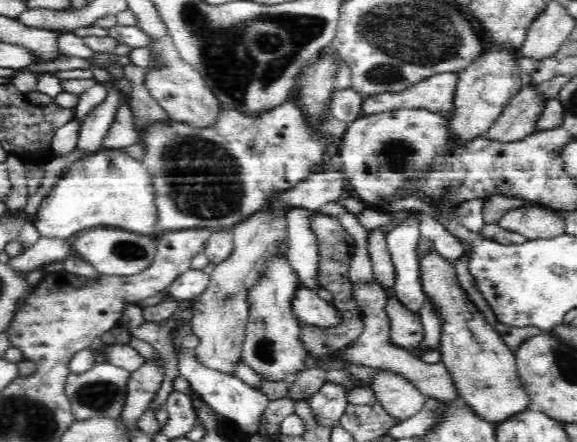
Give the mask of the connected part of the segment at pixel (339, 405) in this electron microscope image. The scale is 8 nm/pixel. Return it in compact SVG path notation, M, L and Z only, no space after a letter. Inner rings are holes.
M326 381L309 399L309 405L319 424L334 426L349 406L346 389L341 384Z

